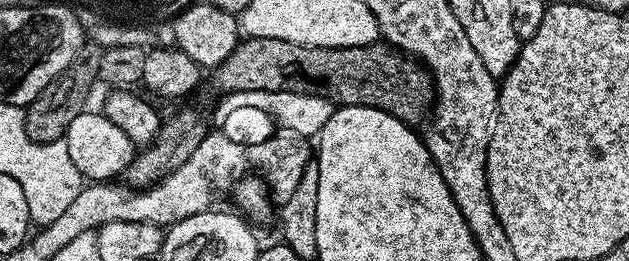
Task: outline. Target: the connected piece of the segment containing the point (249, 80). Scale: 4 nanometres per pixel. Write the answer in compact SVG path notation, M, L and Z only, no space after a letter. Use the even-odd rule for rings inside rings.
M247 37L238 43L233 49L233 53L229 53L229 57L225 57L225 61L221 61L221 65L214 67L210 75L212 89L215 91L223 91L222 93L230 93L232 91L288 91L289 93L305 93L306 95L325 97L332 105L338 105L339 107L381 109L408 125L416 125L415 123L419 122L422 124L428 118L435 101L435 84L431 81L430 71L419 60L411 58L410 55L398 51L397 48L383 41L376 41L369 45L353 45L352 47L306 47L305 45L297 45L293 41L281 41L277 37Z

